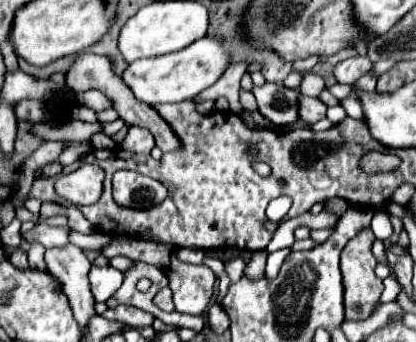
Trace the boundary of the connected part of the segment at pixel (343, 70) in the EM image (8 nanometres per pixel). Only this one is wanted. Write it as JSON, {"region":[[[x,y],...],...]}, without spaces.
{"region":[[[355,55],[335,65],[335,77],[339,83],[355,83],[371,71],[373,71],[373,63],[369,61],[367,55]]]}

